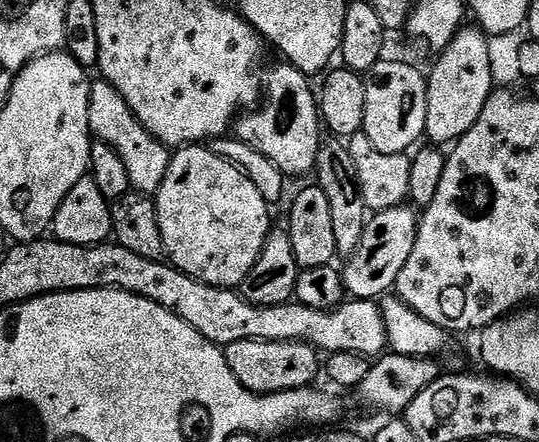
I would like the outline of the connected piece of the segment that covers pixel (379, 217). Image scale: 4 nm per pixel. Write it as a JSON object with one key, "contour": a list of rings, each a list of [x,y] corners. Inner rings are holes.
{"contour":[[[409,205],[379,211],[370,218],[369,224],[363,229],[363,238],[359,240],[359,249],[355,249],[355,253],[344,260],[345,290],[353,299],[377,301],[396,288],[399,273],[403,265],[407,265],[411,249],[415,249],[418,226],[418,212]]]}

